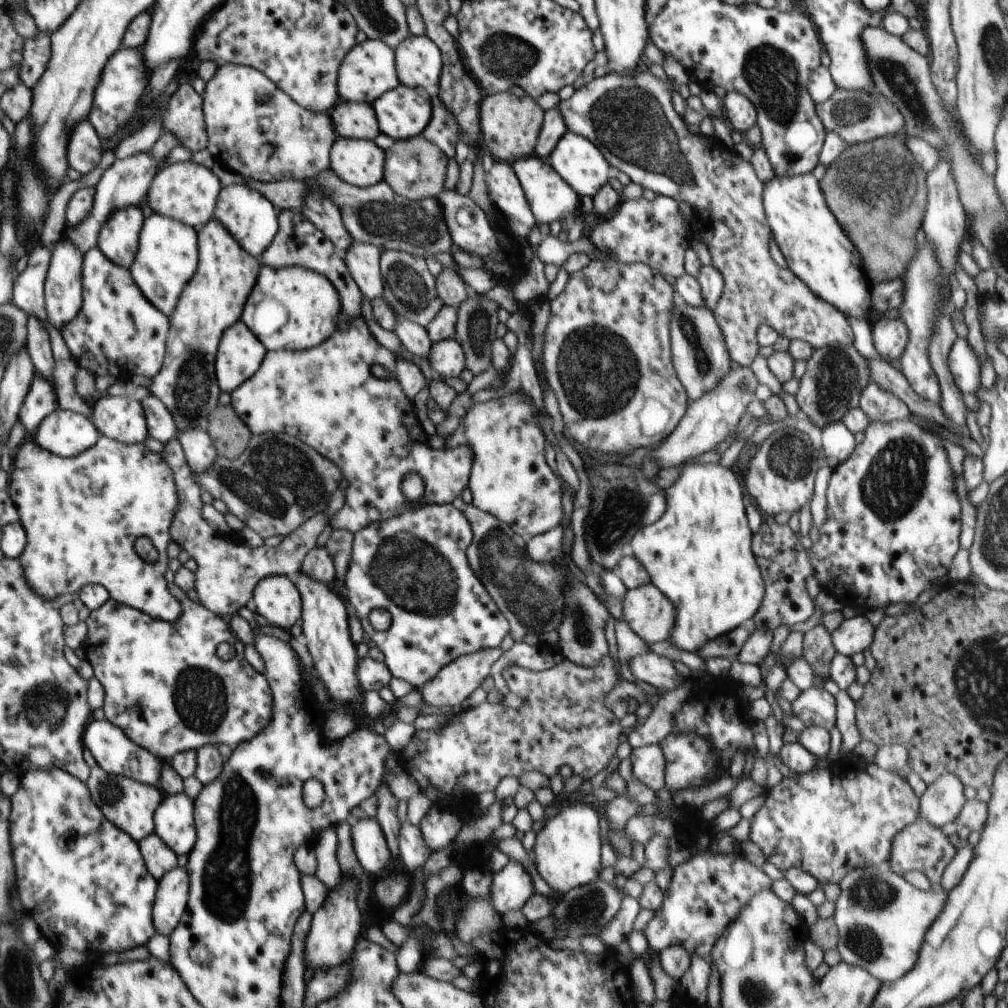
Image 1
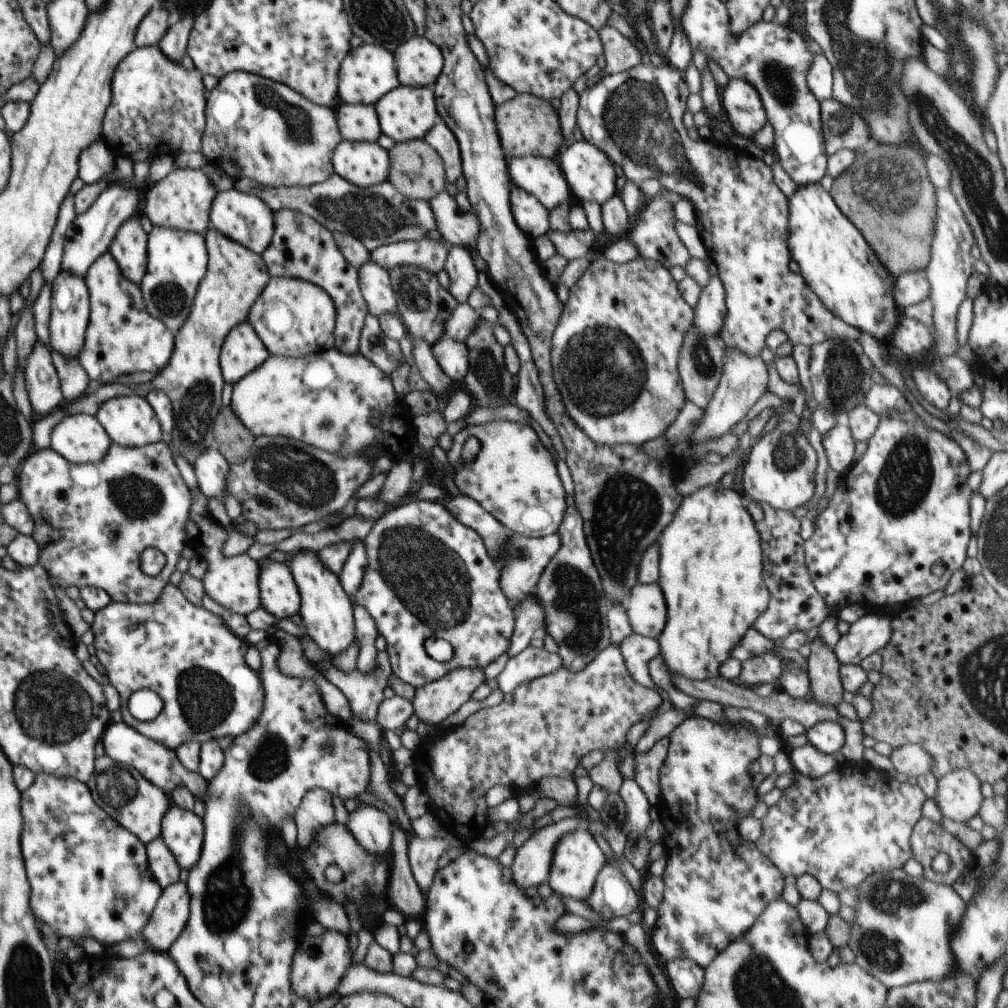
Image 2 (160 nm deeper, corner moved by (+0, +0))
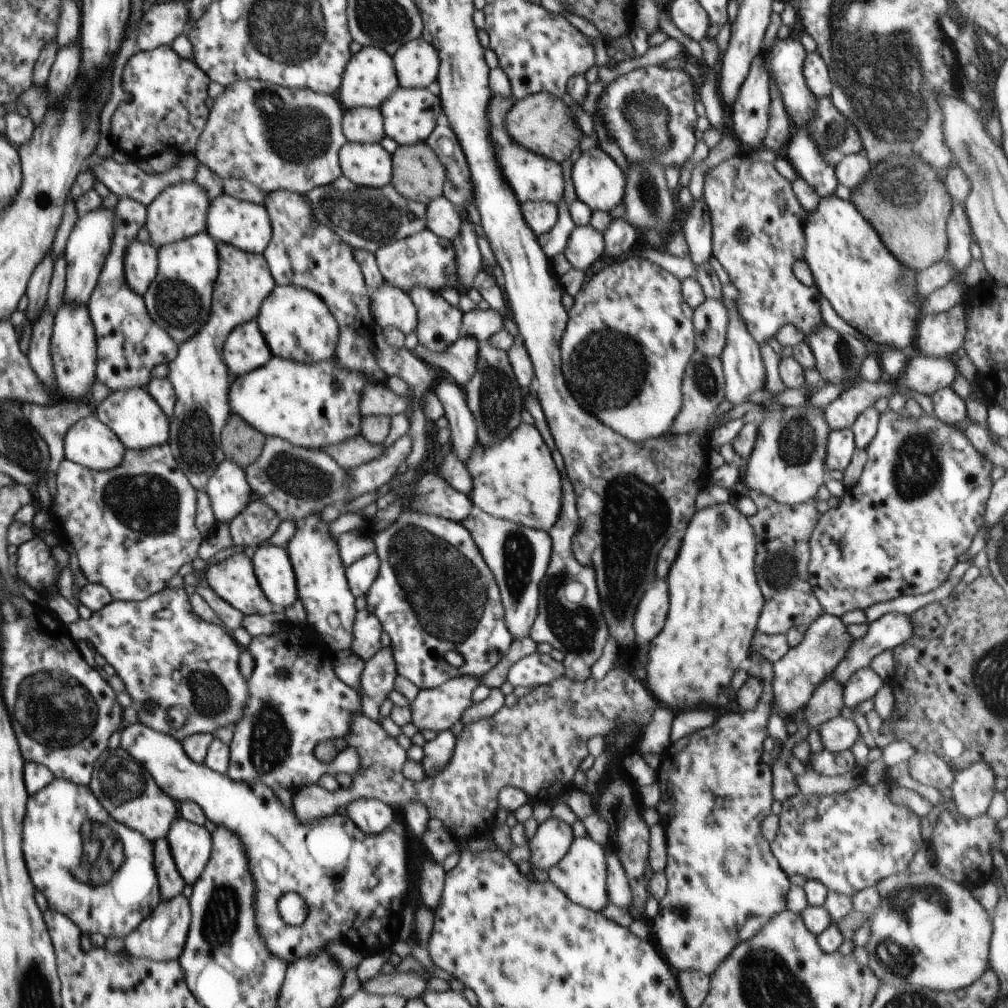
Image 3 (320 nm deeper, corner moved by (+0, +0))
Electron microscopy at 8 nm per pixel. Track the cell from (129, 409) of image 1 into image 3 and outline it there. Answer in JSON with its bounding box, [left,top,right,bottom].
[94,387,170,450]

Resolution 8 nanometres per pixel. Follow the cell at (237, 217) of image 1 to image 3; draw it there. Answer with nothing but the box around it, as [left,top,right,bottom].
[205,193,271,254]

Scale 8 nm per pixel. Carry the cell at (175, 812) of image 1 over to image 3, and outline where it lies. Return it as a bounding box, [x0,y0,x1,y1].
[167,816,211,886]

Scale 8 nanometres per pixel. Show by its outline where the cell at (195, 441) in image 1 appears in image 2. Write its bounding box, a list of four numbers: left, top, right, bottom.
[193,449,230,501]

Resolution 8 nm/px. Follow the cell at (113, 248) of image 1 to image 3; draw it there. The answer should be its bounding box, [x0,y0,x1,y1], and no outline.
[124,241,158,297]

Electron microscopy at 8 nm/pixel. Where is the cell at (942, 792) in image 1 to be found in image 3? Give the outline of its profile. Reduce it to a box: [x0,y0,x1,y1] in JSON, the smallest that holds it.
[951,762,996,818]

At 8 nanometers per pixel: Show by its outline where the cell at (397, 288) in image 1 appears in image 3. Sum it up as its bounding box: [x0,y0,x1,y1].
[409,287,463,353]

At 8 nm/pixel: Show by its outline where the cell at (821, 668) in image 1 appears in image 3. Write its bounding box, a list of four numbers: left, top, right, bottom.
[803,676,845,731]

